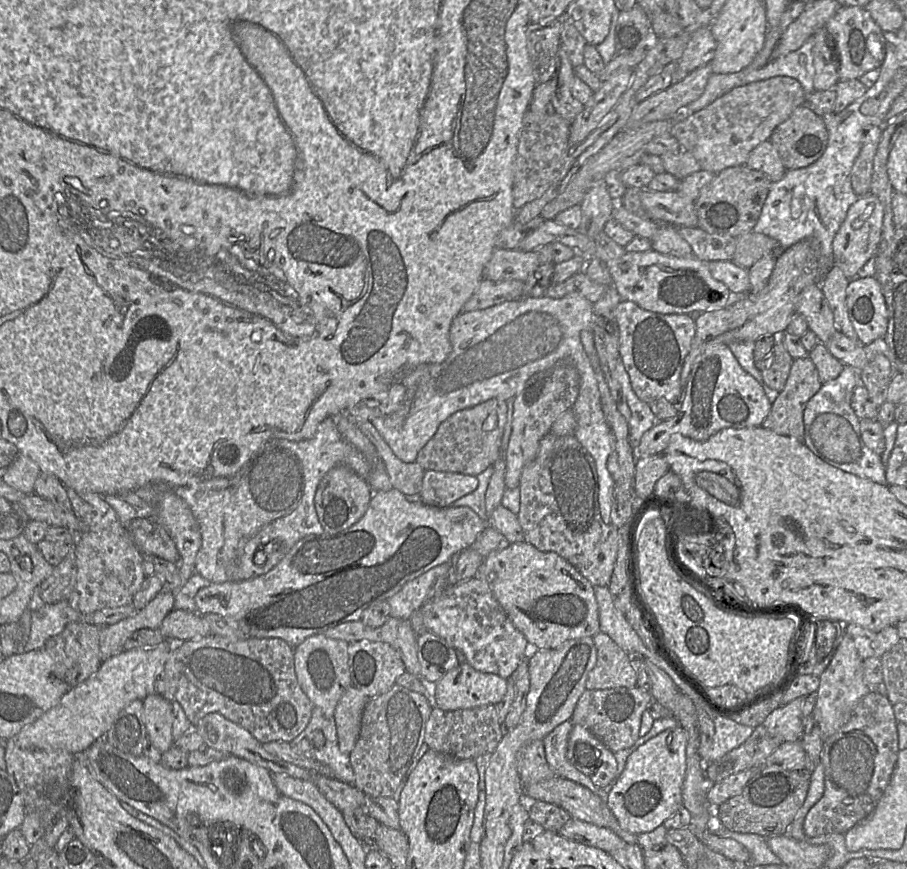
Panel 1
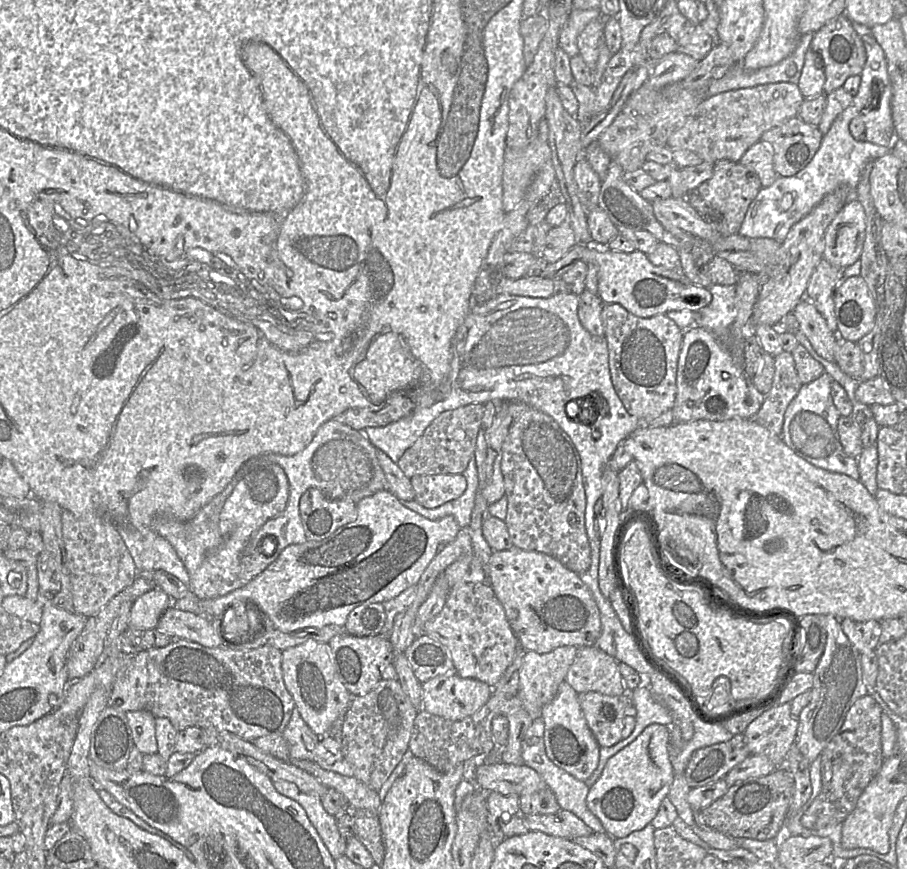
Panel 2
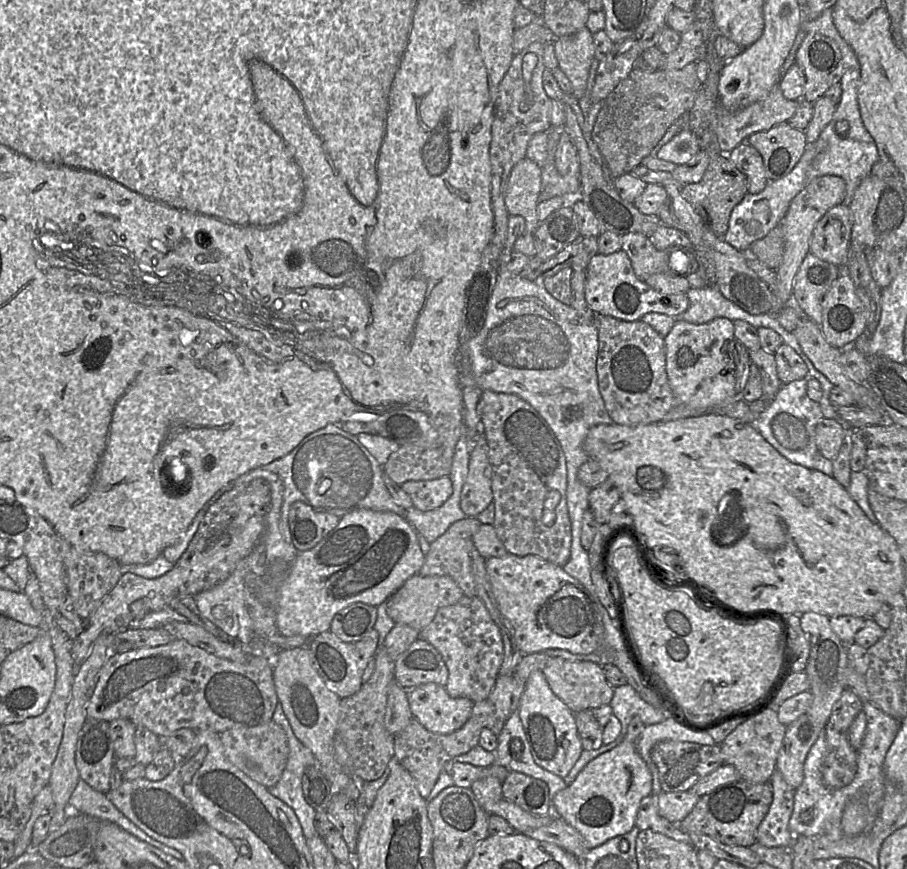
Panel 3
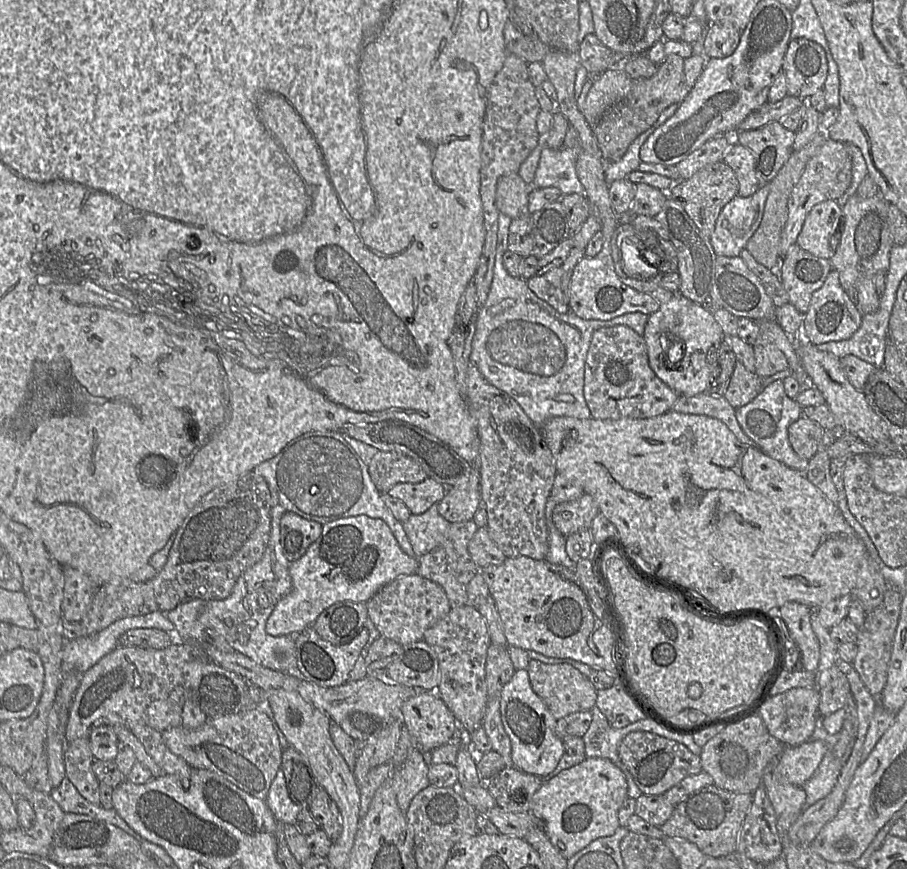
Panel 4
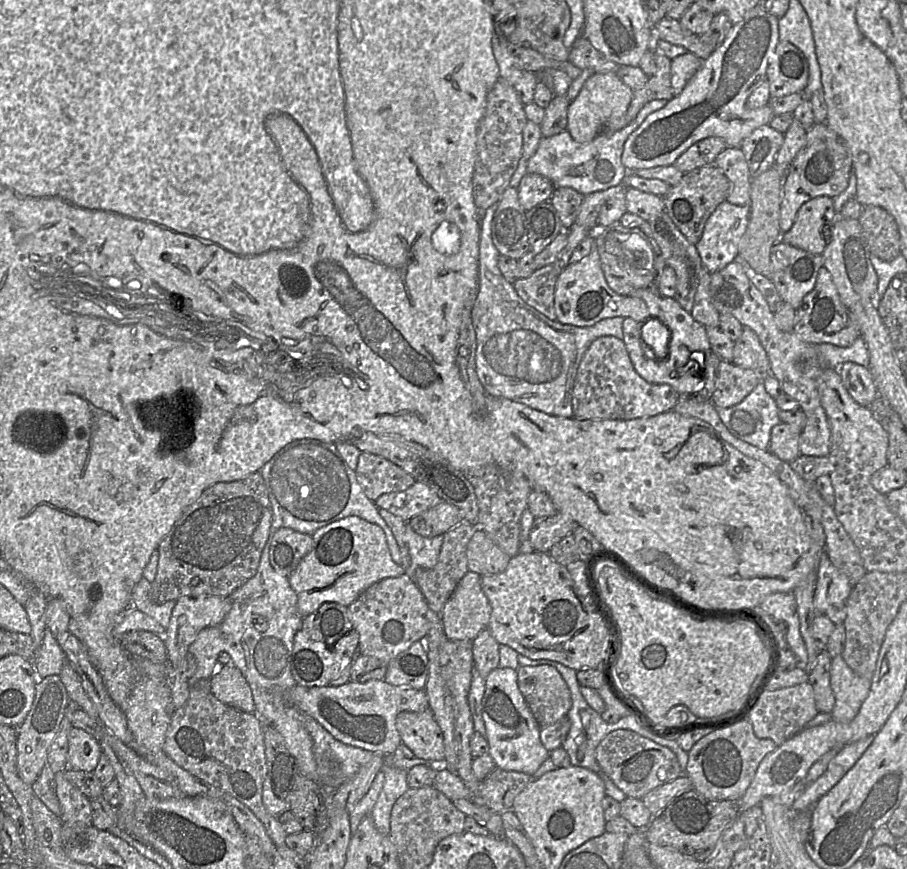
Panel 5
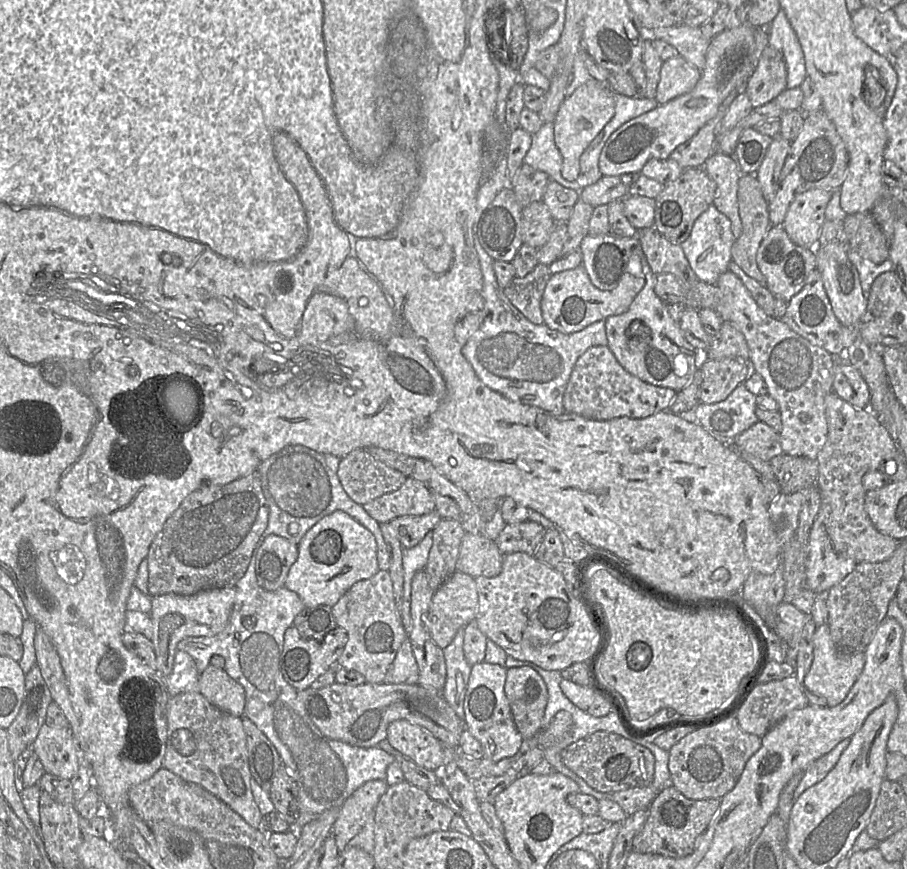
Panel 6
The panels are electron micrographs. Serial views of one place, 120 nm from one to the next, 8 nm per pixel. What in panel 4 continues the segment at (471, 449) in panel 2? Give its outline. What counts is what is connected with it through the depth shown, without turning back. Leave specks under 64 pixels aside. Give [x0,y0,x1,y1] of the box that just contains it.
[368,451,428,493]

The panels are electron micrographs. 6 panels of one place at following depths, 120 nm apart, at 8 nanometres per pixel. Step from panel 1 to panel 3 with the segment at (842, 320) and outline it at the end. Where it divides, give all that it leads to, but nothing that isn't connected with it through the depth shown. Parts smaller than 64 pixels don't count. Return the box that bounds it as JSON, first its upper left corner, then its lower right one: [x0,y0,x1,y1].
[792,252,839,325]

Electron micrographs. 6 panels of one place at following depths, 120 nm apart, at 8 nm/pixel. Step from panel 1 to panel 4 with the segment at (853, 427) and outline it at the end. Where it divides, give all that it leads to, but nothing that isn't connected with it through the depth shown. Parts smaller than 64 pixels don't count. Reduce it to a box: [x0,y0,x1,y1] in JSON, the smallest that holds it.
[736,367,809,473]

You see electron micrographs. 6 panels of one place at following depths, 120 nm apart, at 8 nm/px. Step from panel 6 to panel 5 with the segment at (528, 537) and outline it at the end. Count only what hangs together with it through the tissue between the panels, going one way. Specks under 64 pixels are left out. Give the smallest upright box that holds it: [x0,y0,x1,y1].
[528,514,579,553]

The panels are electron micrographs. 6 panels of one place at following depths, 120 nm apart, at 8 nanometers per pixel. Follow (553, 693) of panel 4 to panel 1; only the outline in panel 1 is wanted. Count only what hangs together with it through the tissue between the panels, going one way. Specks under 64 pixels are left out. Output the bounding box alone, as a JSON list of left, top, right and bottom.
[586,632,637,688]

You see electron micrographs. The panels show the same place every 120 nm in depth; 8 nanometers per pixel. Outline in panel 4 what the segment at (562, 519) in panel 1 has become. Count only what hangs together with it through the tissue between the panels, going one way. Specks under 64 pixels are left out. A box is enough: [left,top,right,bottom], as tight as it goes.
[465,363,557,560]

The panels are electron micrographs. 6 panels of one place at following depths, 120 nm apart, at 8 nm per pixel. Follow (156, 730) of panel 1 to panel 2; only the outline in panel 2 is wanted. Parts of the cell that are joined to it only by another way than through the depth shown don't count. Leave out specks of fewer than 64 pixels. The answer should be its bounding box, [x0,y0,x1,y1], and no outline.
[126,710,157,755]

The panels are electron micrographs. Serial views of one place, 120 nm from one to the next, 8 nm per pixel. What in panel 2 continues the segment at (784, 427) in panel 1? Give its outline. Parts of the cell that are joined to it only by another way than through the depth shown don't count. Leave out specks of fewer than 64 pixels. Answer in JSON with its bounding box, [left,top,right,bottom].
[754,352,803,435]

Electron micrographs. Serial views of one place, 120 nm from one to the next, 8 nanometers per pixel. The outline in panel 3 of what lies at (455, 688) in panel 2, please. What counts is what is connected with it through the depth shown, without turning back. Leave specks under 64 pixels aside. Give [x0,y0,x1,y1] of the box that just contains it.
[408,683,474,734]

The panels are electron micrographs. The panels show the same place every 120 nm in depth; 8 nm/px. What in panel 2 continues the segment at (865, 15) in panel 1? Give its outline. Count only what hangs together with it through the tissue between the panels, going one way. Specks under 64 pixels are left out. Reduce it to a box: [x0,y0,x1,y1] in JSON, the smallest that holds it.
[809,13,867,95]

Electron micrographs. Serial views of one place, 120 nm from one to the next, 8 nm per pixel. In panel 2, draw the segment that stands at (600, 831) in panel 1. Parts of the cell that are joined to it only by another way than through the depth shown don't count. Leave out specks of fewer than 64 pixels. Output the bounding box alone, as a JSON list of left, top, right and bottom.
[519,810,594,840]

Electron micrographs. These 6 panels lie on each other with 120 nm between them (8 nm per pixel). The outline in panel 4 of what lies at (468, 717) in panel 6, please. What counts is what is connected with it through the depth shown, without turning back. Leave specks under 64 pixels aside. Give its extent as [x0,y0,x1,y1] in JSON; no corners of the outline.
[499,669,565,777]

